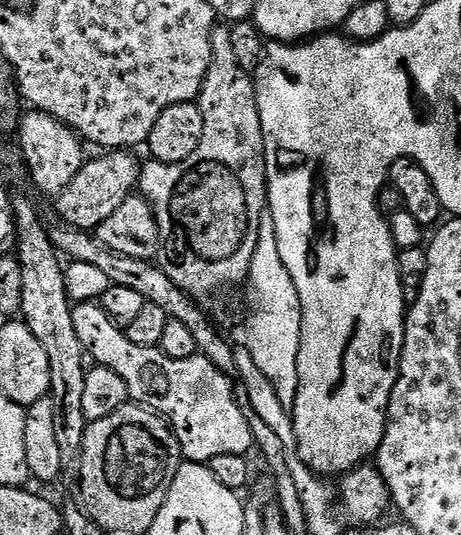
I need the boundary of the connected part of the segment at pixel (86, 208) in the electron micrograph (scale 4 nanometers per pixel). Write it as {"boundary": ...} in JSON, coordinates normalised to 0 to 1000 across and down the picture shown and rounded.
{"boundary":[[[234,280],[223,288],[208,288],[202,295],[184,297],[178,318],[169,318],[169,325],[161,325],[161,340],[152,340],[152,348],[141,359],[132,359],[119,376],[119,385],[130,394],[134,413],[156,426],[174,428],[182,434],[197,436],[213,430],[221,422],[221,415],[230,415],[230,407],[239,407],[239,400],[247,400],[265,385],[265,378],[273,378],[273,370],[282,370],[299,351],[304,342],[306,301],[295,301],[284,282],[278,280]]]}

